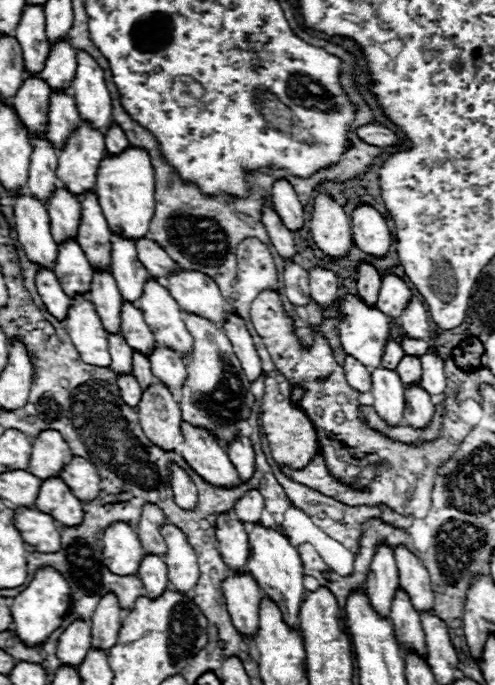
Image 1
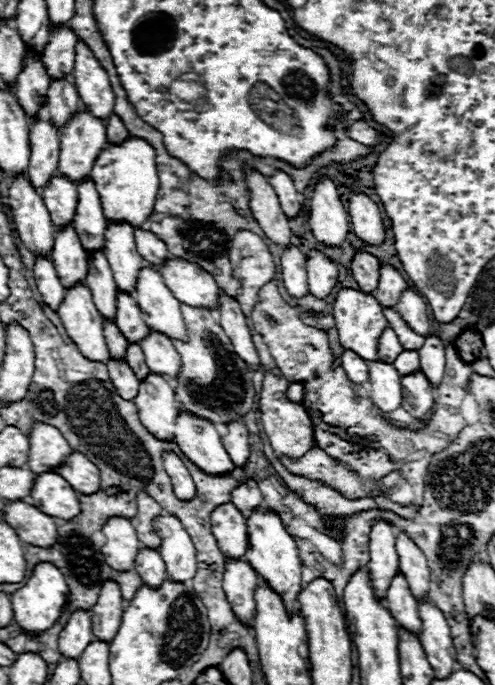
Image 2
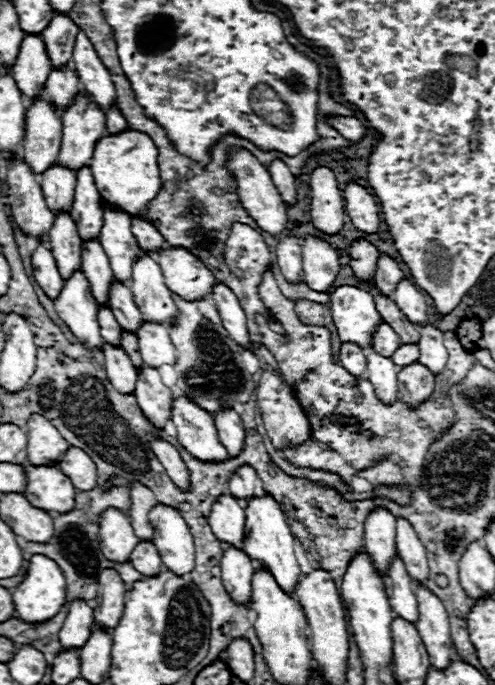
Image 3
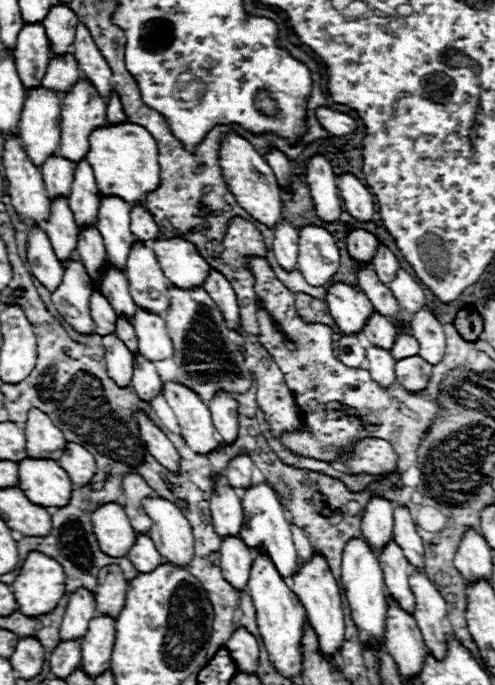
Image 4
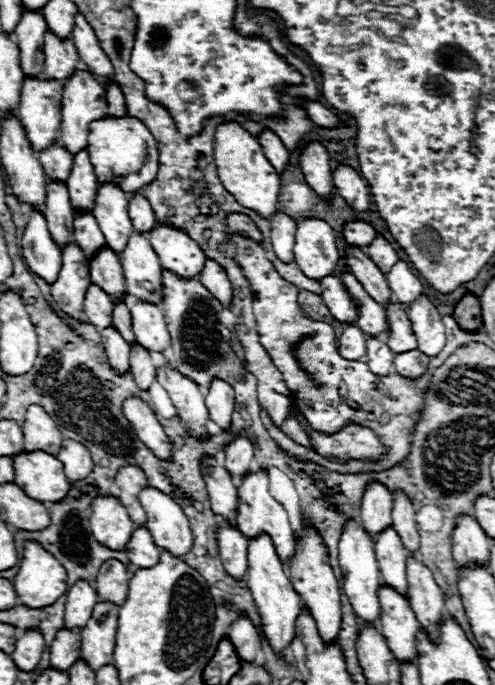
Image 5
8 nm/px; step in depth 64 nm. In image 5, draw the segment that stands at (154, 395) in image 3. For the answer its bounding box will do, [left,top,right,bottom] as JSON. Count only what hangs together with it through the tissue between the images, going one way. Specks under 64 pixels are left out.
[130,342,156,390]

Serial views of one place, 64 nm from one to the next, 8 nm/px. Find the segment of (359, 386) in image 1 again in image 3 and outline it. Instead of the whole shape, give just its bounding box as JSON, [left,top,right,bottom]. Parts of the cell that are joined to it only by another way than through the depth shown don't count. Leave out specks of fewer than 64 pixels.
[340,342,366,376]

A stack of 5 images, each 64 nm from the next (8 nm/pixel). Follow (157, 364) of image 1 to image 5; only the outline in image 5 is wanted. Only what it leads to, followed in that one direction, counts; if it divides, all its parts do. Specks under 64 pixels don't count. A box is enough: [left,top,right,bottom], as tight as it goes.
[130,300,170,352]

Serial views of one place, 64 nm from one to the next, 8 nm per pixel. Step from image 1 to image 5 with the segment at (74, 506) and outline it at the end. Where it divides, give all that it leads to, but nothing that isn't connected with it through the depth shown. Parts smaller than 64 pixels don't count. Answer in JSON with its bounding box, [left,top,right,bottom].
[12,452,70,502]

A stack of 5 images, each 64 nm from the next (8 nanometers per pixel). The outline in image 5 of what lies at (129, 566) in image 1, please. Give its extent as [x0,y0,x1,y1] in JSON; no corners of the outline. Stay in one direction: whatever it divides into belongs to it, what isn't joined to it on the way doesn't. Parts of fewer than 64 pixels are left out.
[90,496,134,550]

